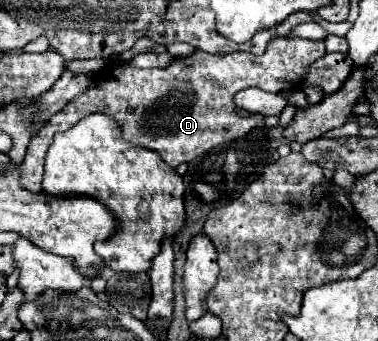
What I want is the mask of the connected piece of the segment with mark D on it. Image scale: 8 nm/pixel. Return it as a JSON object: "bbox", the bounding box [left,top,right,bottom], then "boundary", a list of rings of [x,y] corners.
{"bbox":[19,38,325,192],"boundary":[[[273,38],[263,56],[251,52],[209,54],[195,50],[191,56],[175,58],[167,68],[137,68],[131,62],[111,64],[91,78],[87,90],[75,96],[61,112],[57,112],[29,142],[25,160],[21,164],[19,184],[29,192],[43,192],[43,164],[47,148],[57,132],[65,132],[75,126],[85,114],[101,112],[111,116],[127,142],[157,152],[165,164],[177,168],[183,162],[191,162],[209,150],[243,138],[257,128],[265,128],[263,114],[239,116],[239,108],[233,96],[249,86],[257,86],[265,92],[285,92],[301,88],[305,70],[323,54],[325,42],[305,38]]]}

